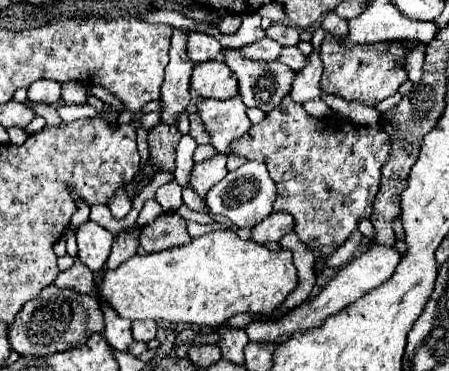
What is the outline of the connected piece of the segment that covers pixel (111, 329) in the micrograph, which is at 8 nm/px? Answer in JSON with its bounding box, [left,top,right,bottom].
[101,302,133,352]

